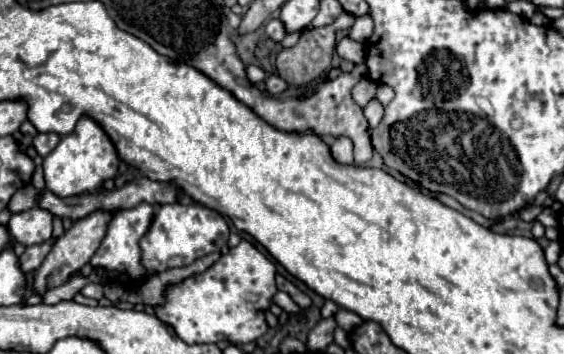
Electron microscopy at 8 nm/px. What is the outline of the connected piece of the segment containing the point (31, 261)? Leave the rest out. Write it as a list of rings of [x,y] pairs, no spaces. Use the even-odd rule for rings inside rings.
[[[53,240],[51,242],[45,242],[43,246],[29,246],[29,248],[25,248],[25,252],[19,256],[21,272],[29,274],[31,270],[37,270],[41,266],[43,258],[47,256],[47,252],[51,250],[51,244],[53,244]]]

